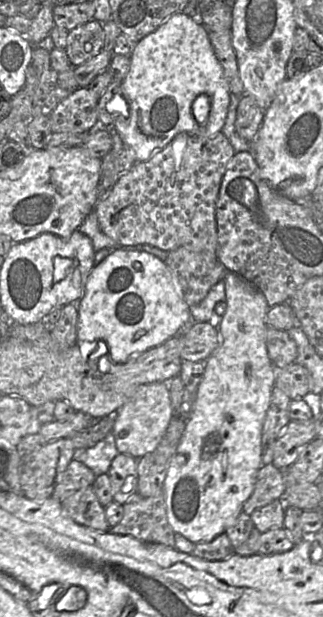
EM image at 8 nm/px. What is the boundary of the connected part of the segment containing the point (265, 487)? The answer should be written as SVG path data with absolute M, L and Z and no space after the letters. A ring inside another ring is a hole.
M263 463L258 470L254 490L243 504L242 511L248 515L276 500L283 500L285 481L281 470L270 463Z

